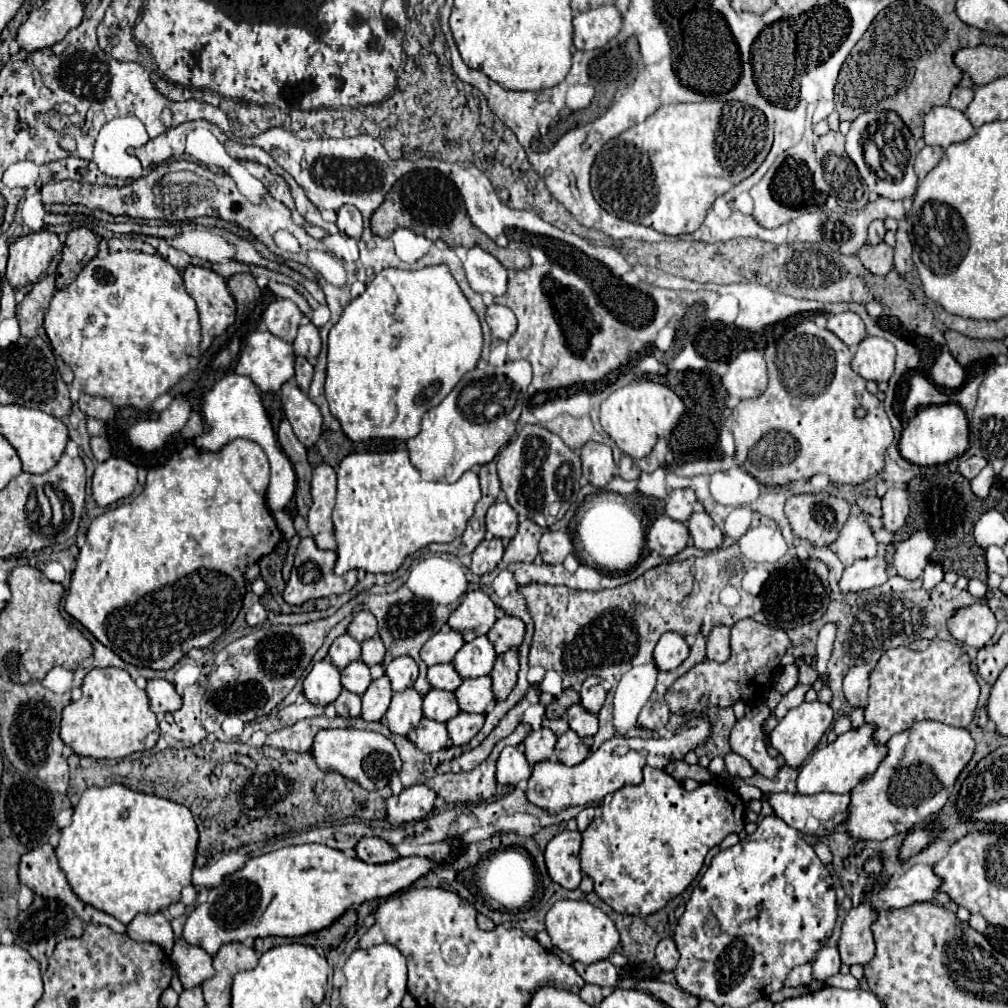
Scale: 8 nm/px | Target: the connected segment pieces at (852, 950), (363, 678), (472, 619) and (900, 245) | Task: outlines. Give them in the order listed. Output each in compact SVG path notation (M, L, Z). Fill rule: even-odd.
M868 895L860 907L852 909L842 925L840 937L840 957L846 965L866 965L874 957L874 939L870 925L876 919L876 913L868 907Z
M354 661L346 669L342 669L342 687L344 689L348 689L356 695L362 695L370 683L372 683L370 667L364 661Z
M480 589L468 591L464 601L452 611L448 625L454 631L460 631L464 641L474 641L480 635L486 635L496 623L498 607L494 601Z
M896 231L896 247L894 247L894 269L898 271L900 277L906 277L912 273L914 263L912 263L912 245L908 241L906 231Z

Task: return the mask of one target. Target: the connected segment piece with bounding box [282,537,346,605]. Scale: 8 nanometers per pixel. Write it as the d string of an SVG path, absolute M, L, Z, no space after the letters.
M302 537L294 559L290 581L282 593L288 605L302 605L308 599L340 595L346 591L344 577L336 577L332 567L336 563L334 551L322 551L312 537Z

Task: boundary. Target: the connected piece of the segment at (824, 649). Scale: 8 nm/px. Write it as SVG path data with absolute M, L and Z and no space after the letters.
M824 625L820 629L818 635L818 661L816 661L816 671L818 671L818 679L828 685L828 671L826 671L826 663L830 659L832 653L832 645L834 645L834 637L836 637L836 627L834 625Z

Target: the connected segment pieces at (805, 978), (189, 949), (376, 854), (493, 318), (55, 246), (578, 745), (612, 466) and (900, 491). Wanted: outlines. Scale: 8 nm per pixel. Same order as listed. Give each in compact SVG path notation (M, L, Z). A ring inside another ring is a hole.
M810 963L794 967L786 977L788 987L802 987L802 985L810 985L810 983L812 983L812 965Z
M176 943L170 959L174 967L178 969L184 989L198 987L204 979L210 979L214 975L212 957L202 947L194 947L188 943Z
M360 837L356 843L356 857L364 863L390 863L400 855L390 843L380 837Z
M492 303L486 309L486 323L488 323L492 335L502 339L502 341L506 341L514 333L514 329L516 329L514 313L508 307L496 305L496 303Z
M46 229L20 237L10 245L6 277L14 287L36 283L50 267L52 259L62 253L62 243L56 233Z
M568 729L564 735L558 737L556 743L556 757L564 765L578 765L582 763L590 753L590 747L584 739L580 739L572 729Z
M586 443L582 447L582 471L584 477L598 489L606 487L616 475L616 463L612 459L612 449L604 443Z
M892 487L882 497L882 511L884 511L884 529L890 533L896 533L910 511L910 497L906 487Z

